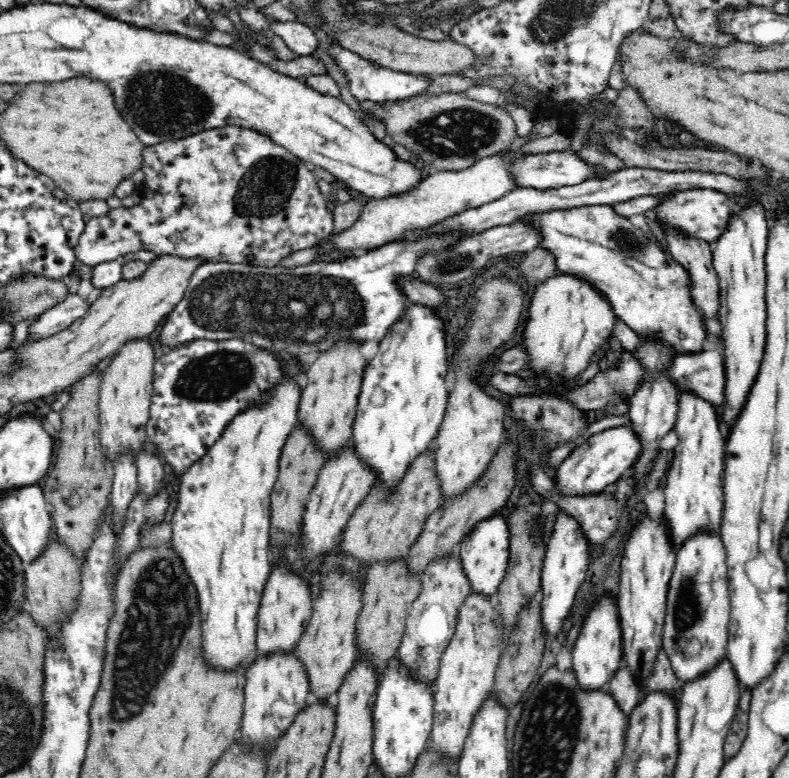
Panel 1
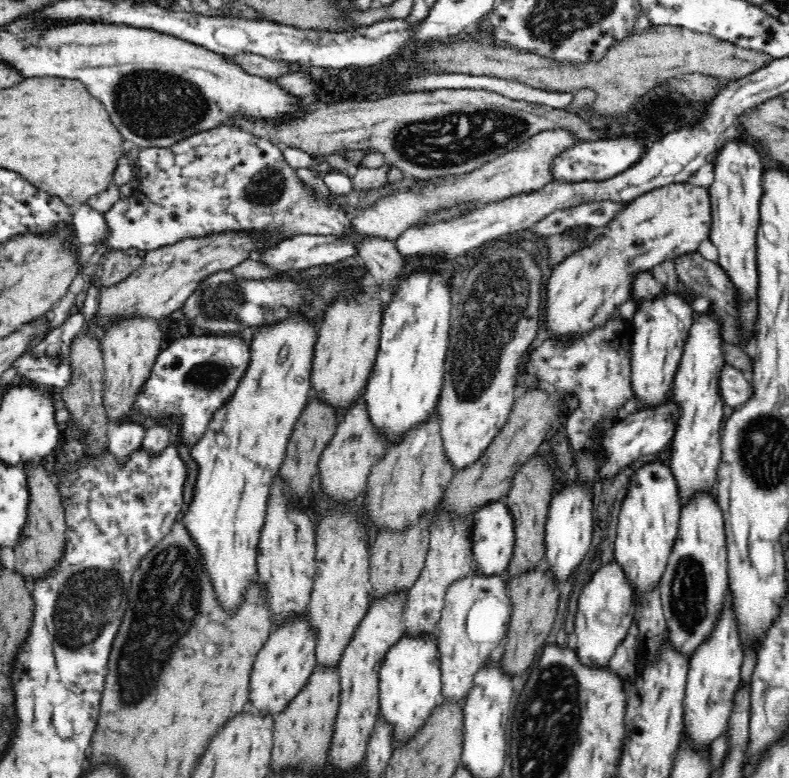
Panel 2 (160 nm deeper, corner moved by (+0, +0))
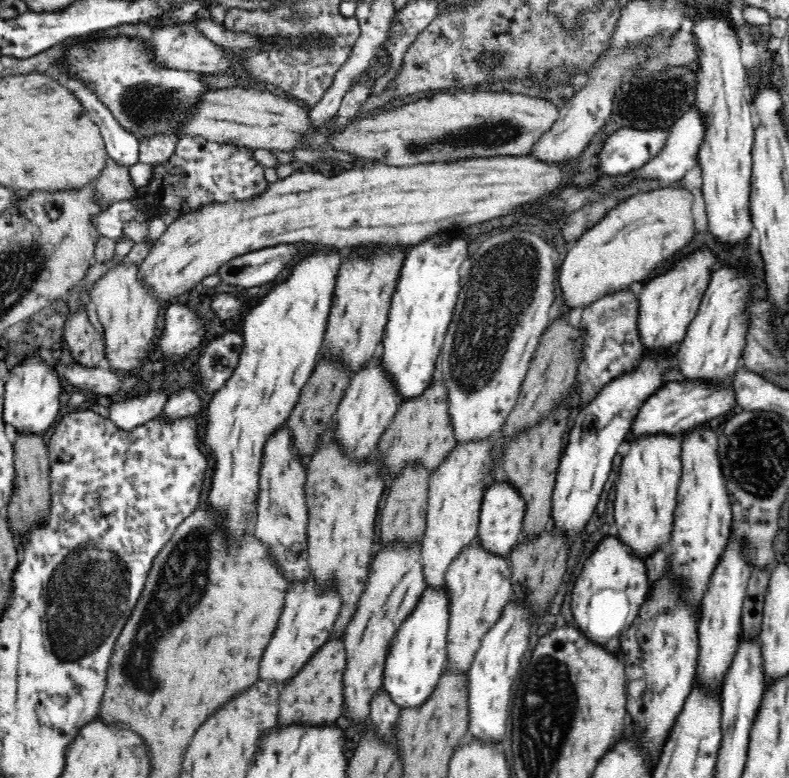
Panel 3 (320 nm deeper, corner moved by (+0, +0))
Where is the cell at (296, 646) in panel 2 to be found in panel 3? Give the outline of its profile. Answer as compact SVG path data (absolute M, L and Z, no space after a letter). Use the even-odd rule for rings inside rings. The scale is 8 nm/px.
M311 572L308 578L289 584L278 626L259 664L261 680L274 684L277 682L281 686L282 682L298 674L310 656L331 636L342 608L342 597L333 578L326 580L326 584L318 584L313 576Z

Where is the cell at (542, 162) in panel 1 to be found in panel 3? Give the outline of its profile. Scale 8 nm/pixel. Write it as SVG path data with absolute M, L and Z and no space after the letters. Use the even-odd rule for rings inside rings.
M622 127L614 131L599 153L601 175L626 175L641 169L653 159L666 144L671 127L668 129L640 130Z

